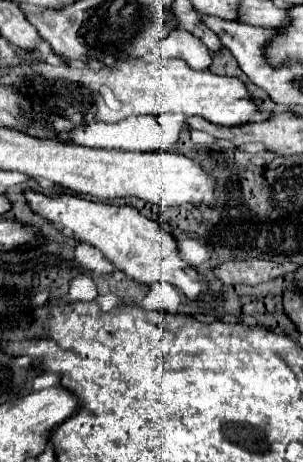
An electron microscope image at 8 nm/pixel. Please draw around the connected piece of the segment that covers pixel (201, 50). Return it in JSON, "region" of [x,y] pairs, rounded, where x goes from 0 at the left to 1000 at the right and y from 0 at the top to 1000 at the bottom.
{"region":[[[568,63],[502,110],[515,123],[554,123],[554,128],[607,128],[620,145],[647,154],[673,154],[693,145],[700,123],[693,106],[653,89],[634,71],[614,71],[601,63]]]}

